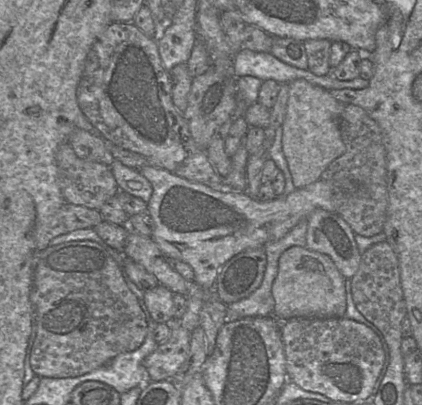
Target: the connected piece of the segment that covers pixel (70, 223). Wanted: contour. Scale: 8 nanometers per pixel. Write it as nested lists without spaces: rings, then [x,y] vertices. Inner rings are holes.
[[[64,202],[61,208],[38,229],[36,237],[36,250],[44,250],[49,247],[49,242],[55,237],[69,233],[77,229],[94,228],[103,221],[100,212],[80,205]]]

